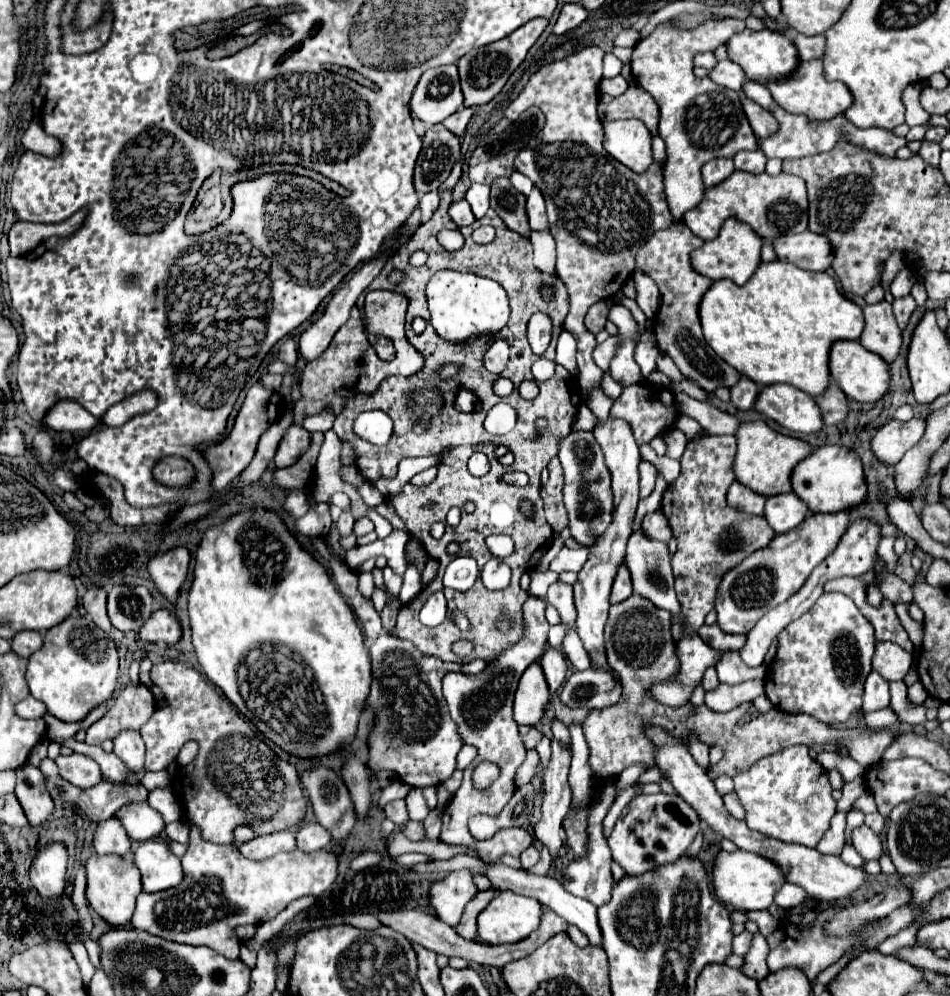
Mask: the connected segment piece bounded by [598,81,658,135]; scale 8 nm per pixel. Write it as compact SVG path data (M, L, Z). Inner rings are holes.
M636 81L630 83L624 95L616 97L610 103L600 103L598 107L598 117L602 121L614 121L614 119L626 119L626 117L636 117L640 119L650 133L658 133L658 105L646 93L642 87L638 87Z

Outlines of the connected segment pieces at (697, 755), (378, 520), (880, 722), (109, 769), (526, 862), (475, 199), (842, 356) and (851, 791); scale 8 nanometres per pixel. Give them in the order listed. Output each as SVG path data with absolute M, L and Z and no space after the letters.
M692 737L692 739L690 739L690 753L692 753L694 761L696 761L702 769L708 771L708 767L710 767L710 761L708 761L708 745L704 745L704 743L700 743L696 737Z
M372 508L370 509L370 513L368 513L368 518L371 519L375 525L378 539L383 539L384 537L388 537L392 532L392 525L390 525L384 517L380 516L381 515L378 515Z
M884 709L884 711L876 711L864 717L864 723L868 727L892 727L894 723L898 723L898 715L894 713L894 709Z
M66 739L66 741L60 741L60 743L66 745L66 747L70 747L76 753L82 753L82 755L88 755L90 759L94 759L100 765L100 769L102 769L104 779L108 779L112 783L126 781L128 769L126 769L126 765L114 753L106 753L100 745L94 745L92 747L88 743L80 743L76 739Z
M530 845L530 847L528 847L526 851L522 851L522 855L520 855L520 861L522 861L522 869L530 869L532 865L536 865L538 857L540 857L538 849L536 849L534 845Z
M472 185L468 191L466 191L466 201L470 203L472 207L472 213L476 219L482 219L490 207L488 203L488 193L490 193L490 187L488 185Z
M840 339L830 349L830 377L844 391L848 399L872 403L872 401L878 401L886 393L888 381L890 381L890 367L882 363L882 357L878 357L872 351L866 351L858 341Z
M863 776L847 782L842 787L842 797L837 801L837 811L848 812L854 801L860 797L866 790L866 784Z

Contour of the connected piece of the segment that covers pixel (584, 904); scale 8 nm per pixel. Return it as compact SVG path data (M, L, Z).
M496 863L494 867L490 867L484 875L492 881L492 885L494 885L496 889L512 889L512 891L516 891L516 893L520 893L520 895L528 895L528 897L538 899L542 905L546 905L546 907L550 907L552 911L556 911L556 913L558 913L560 917L564 917L568 923L576 925L576 927L590 939L590 945L592 945L592 947L602 947L602 929L600 929L600 925L598 925L598 913L596 913L598 907L596 907L594 903L586 901L586 899L580 899L580 897L576 897L576 895L570 895L570 893L562 887L560 881L556 881L556 879L552 879L552 877L532 875L532 873L522 871L522 869L516 871L516 869L510 869L510 867L502 865L502 863Z

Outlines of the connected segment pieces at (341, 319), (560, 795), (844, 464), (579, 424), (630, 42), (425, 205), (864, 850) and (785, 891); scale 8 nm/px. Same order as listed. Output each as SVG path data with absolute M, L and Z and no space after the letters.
M380 255L380 257L376 257L376 259L372 259L372 261L366 261L356 273L354 273L354 277L340 289L340 291L336 291L334 293L334 297L332 297L332 301L328 303L328 307L326 307L326 311L324 311L324 315L318 319L318 321L314 321L302 335L300 335L300 343L298 343L298 351L300 351L300 355L306 359L306 361L312 361L312 359L316 359L316 357L320 357L324 351L326 351L326 347L330 345L330 341L332 341L332 337L334 337L334 333L346 323L346 319L348 319L348 315L350 315L350 309L354 307L354 303L356 303L356 299L358 299L358 295L372 283L372 279L380 273L380 269L384 267L384 263L386 263L386 255Z
M552 739L552 755L550 755L550 761L548 761L548 767L546 767L546 773L544 773L542 815L540 815L540 821L534 825L534 835L536 835L536 839L542 845L548 847L554 863L560 859L558 851L564 845L564 839L562 839L562 819L564 819L564 815L568 811L568 805L570 805L570 799L572 799L572 791L570 791L570 785L568 785L570 761L572 761L572 749L566 747L566 743L558 743L558 739Z
M838 445L816 447L792 471L792 491L810 507L812 513L834 513L858 505L866 497L862 461L856 451Z
M581 404L578 409L573 430L592 431L596 425L597 418L586 404Z
M622 29L616 35L614 45L618 45L618 47L634 47L638 41L640 41L640 33L638 31L634 31L634 29Z
M434 191L434 193L426 193L426 195L422 195L422 199L420 199L420 209L422 209L422 221L426 221L426 219L430 219L430 215L438 209L438 203L440 203L440 195Z
M866 825L858 827L852 833L852 841L854 841L854 849L862 855L864 861L878 861L884 855L884 847L882 847L880 837L872 829L868 829Z
M784 883L778 889L778 895L774 895L774 903L780 905L782 909L792 909L792 907L800 905L804 897L806 897L806 891L802 887L792 885L792 883Z

